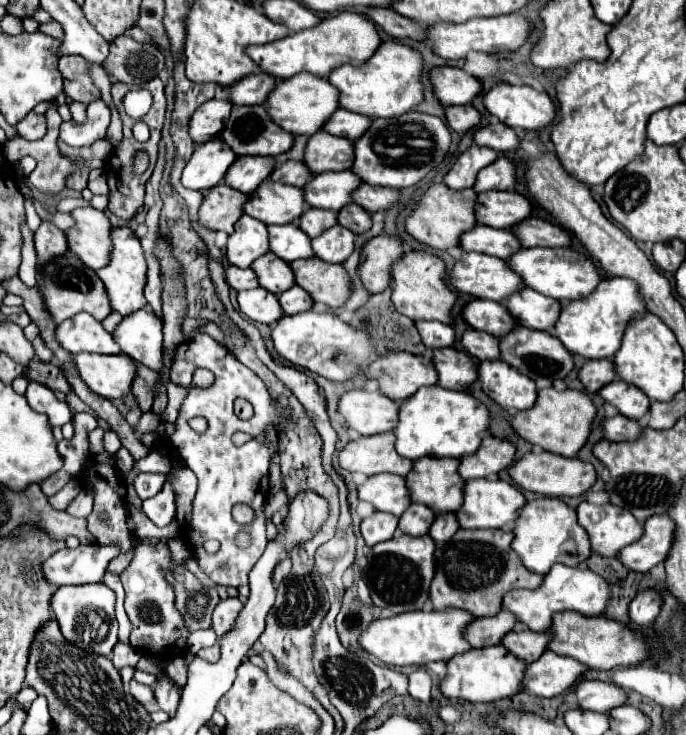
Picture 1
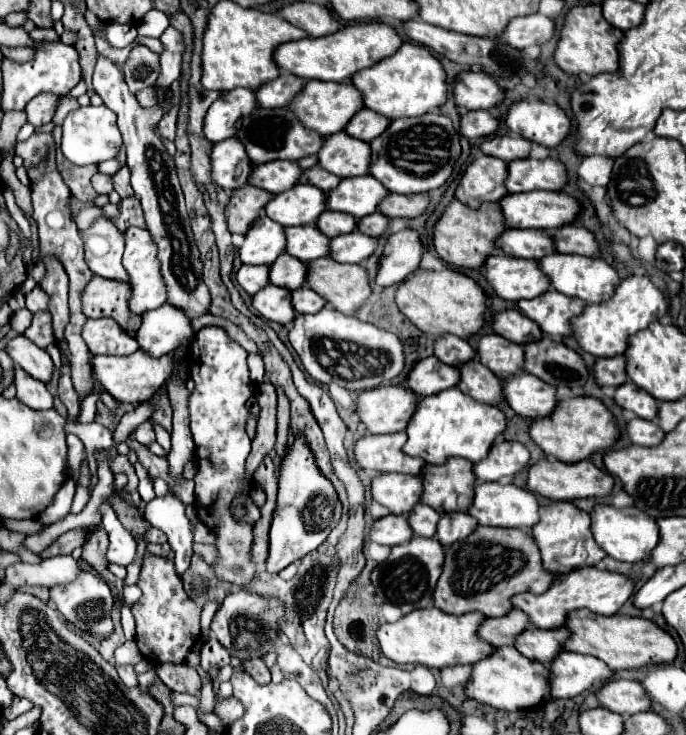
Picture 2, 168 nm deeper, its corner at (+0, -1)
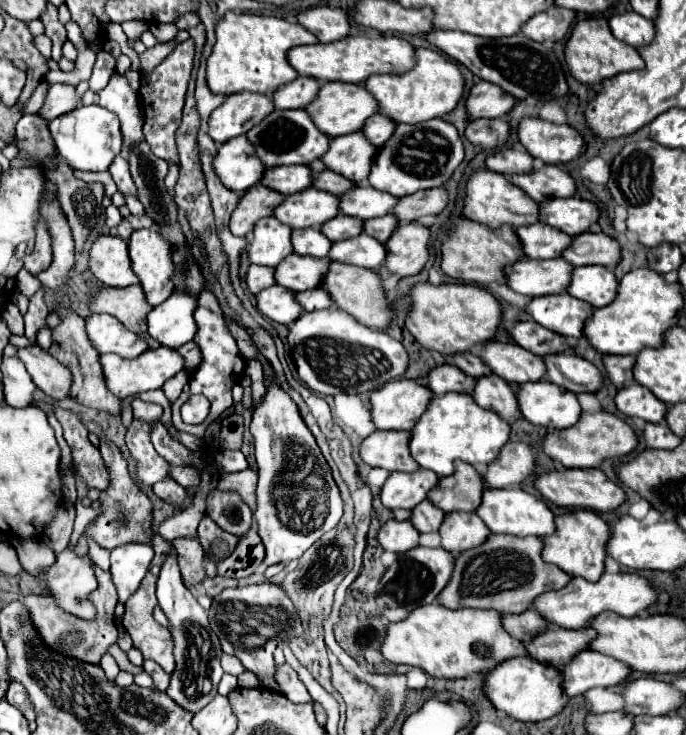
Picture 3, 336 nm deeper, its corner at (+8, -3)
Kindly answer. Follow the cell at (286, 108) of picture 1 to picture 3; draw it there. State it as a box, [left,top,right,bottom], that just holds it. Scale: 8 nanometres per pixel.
[305,82,377,138]

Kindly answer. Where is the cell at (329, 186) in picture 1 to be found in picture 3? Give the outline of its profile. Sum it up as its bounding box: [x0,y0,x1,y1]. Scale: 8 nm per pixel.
[341,184,399,220]

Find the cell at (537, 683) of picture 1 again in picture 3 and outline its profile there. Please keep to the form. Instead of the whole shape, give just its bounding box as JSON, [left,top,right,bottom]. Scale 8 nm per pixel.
[563,650,631,696]

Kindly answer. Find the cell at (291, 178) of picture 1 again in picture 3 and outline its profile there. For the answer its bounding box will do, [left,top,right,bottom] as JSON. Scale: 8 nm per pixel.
[313,170,355,194]

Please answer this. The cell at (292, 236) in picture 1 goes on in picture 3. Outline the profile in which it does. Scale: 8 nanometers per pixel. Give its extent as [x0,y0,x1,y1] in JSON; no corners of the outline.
[291,228,331,258]

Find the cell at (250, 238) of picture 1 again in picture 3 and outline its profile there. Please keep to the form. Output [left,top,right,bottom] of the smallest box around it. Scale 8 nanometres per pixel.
[249,216,293,266]

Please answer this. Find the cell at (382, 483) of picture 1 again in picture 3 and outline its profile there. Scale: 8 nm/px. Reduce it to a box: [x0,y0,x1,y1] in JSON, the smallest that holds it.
[381,470,439,510]

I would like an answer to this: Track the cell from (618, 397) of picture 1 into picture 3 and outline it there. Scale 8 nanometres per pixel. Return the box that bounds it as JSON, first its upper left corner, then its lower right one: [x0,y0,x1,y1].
[615,384,667,422]

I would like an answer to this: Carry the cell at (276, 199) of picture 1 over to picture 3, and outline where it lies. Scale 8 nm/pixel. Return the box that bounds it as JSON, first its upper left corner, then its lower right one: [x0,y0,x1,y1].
[273,188,339,228]

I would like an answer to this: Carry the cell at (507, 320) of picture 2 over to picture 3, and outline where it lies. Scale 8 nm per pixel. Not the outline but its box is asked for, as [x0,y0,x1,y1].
[509,320,573,356]

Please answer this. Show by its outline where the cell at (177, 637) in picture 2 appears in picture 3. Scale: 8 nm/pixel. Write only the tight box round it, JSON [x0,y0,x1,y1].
[121,572,175,674]

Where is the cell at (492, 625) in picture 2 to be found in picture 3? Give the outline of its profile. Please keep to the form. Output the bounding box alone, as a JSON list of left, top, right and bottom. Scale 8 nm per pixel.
[503,608,549,642]

